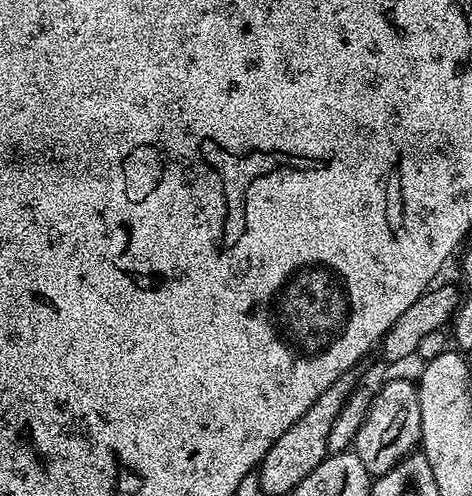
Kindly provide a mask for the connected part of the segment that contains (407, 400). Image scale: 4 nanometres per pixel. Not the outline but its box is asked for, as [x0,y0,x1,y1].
[354,381,422,478]

